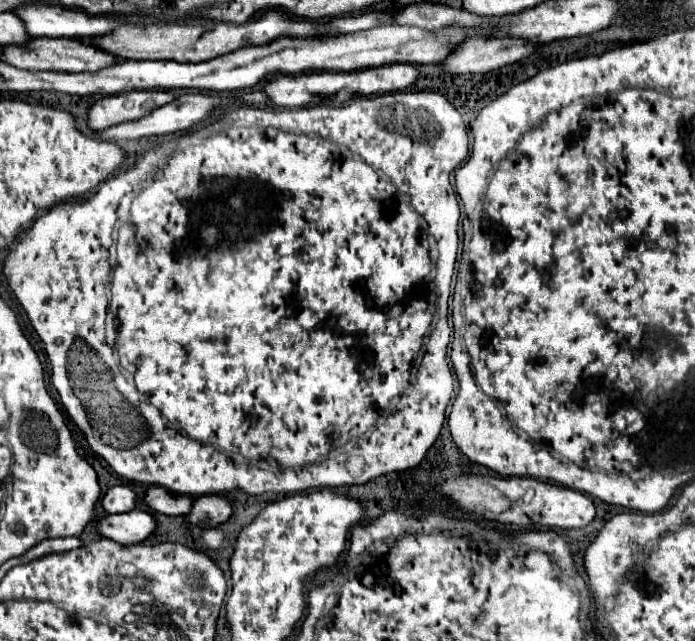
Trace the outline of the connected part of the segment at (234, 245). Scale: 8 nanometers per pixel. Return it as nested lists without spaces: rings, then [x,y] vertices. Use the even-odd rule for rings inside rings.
[[[394,92],[394,94],[376,96],[376,98],[354,98],[344,106],[320,104],[314,108],[302,108],[302,110],[292,110],[292,112],[270,112],[268,114],[270,126],[256,124],[254,122],[256,114],[260,116],[260,112],[252,108],[242,108],[234,112],[232,118],[228,116],[228,120],[224,120],[222,124],[212,126],[210,138],[206,138],[202,144],[186,146],[184,150],[174,152],[164,162],[164,166],[154,174],[152,184],[142,188],[132,200],[130,216],[124,228],[120,230],[122,238],[118,244],[118,262],[112,270],[112,306],[116,308],[116,339],[113,346],[108,346],[106,342],[104,320],[108,312],[108,286],[110,286],[108,250],[112,246],[112,230],[116,226],[116,220],[118,220],[116,212],[122,200],[122,196],[118,194],[118,176],[108,178],[92,198],[86,198],[82,202],[62,202],[54,210],[40,216],[34,222],[34,226],[24,234],[24,238],[18,240],[16,248],[6,258],[4,274],[16,298],[24,306],[32,326],[36,328],[38,336],[42,338],[46,346],[46,354],[52,364],[52,384],[56,386],[64,408],[68,410],[76,426],[84,432],[88,446],[98,456],[102,456],[126,480],[132,480],[138,484],[162,486],[176,494],[190,494],[190,496],[218,494],[227,497],[228,494],[234,493],[234,490],[242,490],[246,494],[259,496],[266,493],[291,494],[313,488],[330,488],[330,486],[338,488],[338,486],[366,484],[382,474],[402,472],[402,470],[418,466],[442,430],[446,408],[454,390],[454,378],[452,378],[448,358],[446,358],[446,348],[450,340],[450,328],[446,322],[446,302],[448,302],[448,296],[451,295],[450,278],[456,264],[458,218],[460,218],[456,194],[450,184],[450,172],[456,170],[468,156],[468,134],[466,134],[466,124],[462,116],[442,94],[436,94],[436,92]],[[418,216],[424,216],[423,219],[428,222],[427,233],[422,232],[418,224]],[[428,236],[436,238],[436,244],[438,244],[438,252],[440,252],[438,274],[436,274],[437,261],[433,268],[432,260],[430,273],[428,242],[426,242]],[[428,274],[431,279],[424,281]],[[430,324],[432,326],[430,342],[424,346],[426,352],[416,372],[416,382],[410,384],[412,360],[416,358],[422,346],[422,338],[430,330]],[[84,344],[88,348],[82,348],[80,352],[84,352],[84,356],[86,354],[90,356],[88,358],[90,366],[86,370],[82,368],[80,372],[78,368],[80,362],[76,358],[76,352],[78,352],[78,346],[84,346]],[[130,382],[135,384],[141,394],[146,394],[146,398],[150,398],[150,402],[160,410],[164,418],[160,426],[156,428],[150,426],[150,422],[138,408],[138,400],[136,398],[130,400],[128,396],[128,390],[132,386]],[[396,397],[400,398],[394,400],[392,408],[388,410],[388,416],[380,420],[378,410],[385,409]],[[368,428],[372,428],[372,432],[366,438],[362,438],[362,434]],[[354,456],[358,458],[358,466],[360,466],[358,476],[354,476],[346,466],[348,460]]]

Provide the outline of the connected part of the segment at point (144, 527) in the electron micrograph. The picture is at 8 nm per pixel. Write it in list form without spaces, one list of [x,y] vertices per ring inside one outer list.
[[[130,510],[126,514],[110,514],[100,520],[98,532],[120,544],[138,544],[154,534],[158,522],[148,510]]]

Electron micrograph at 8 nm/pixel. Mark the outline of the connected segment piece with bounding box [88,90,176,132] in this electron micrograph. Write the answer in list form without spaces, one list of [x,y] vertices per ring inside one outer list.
[[[134,90],[126,94],[106,96],[90,108],[88,124],[92,130],[100,132],[118,124],[134,122],[146,116],[148,112],[174,102],[174,98],[176,96],[172,92],[162,90]]]

